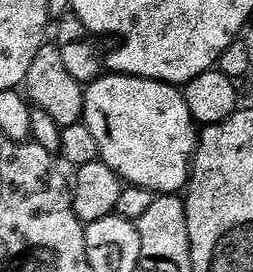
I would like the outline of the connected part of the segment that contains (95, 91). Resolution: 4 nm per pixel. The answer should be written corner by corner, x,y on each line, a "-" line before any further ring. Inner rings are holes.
108,72
86,86
82,124
87,125
89,131
93,131
93,139
97,139
99,160
104,161
127,185
145,187
156,195
179,195
186,190
187,182
191,180
197,126
189,115
182,88
167,85
164,81

